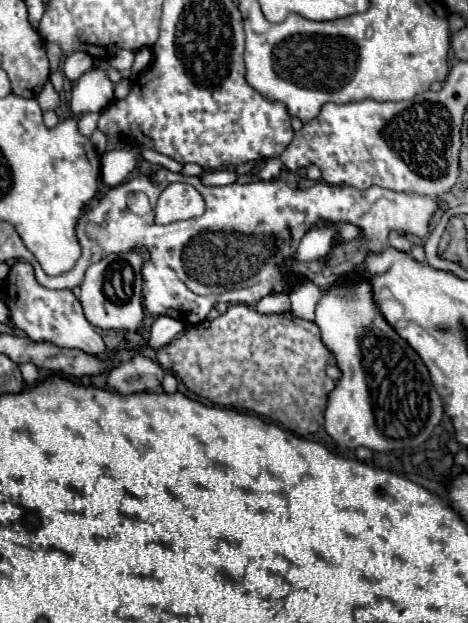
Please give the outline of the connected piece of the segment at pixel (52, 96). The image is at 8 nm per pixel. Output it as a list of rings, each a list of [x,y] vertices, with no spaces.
[[[50,81],[44,85],[44,89],[40,91],[40,95],[38,95],[36,99],[38,99],[42,111],[56,109],[56,107],[58,107],[58,101],[60,101],[60,97],[58,97],[58,93],[52,89],[52,83],[50,83]]]

